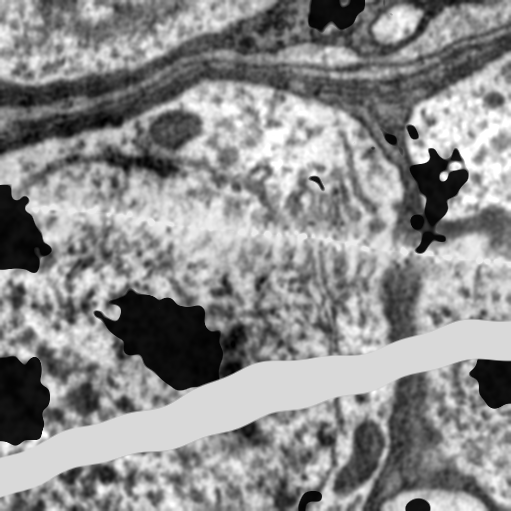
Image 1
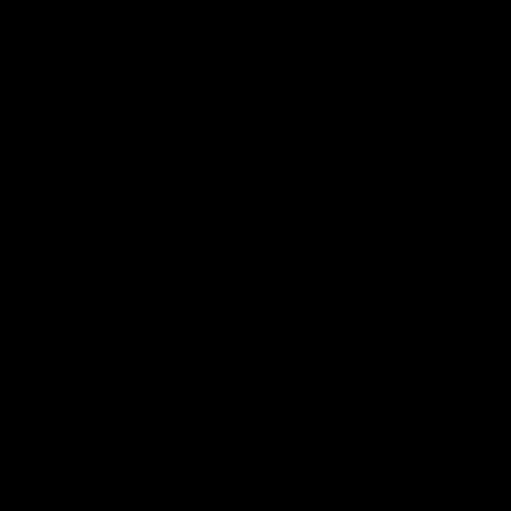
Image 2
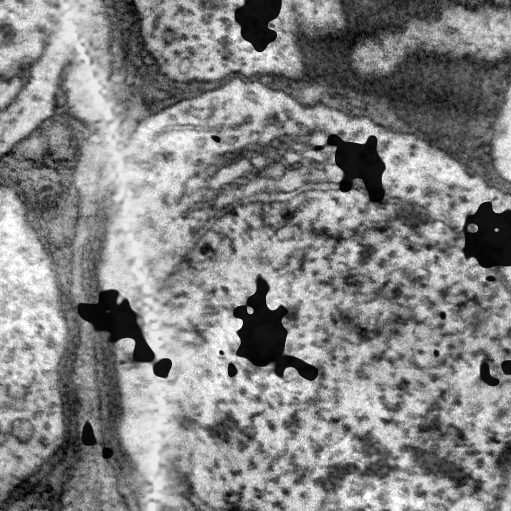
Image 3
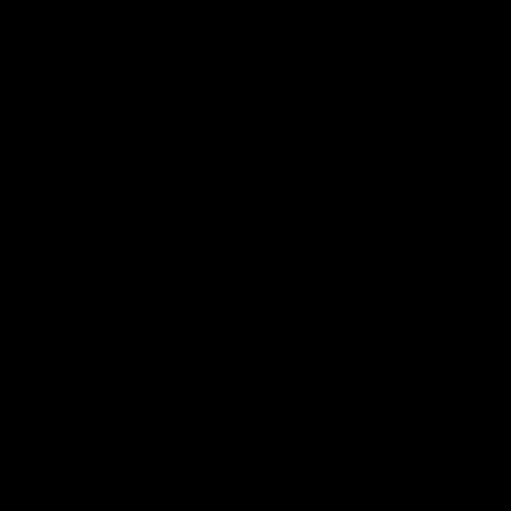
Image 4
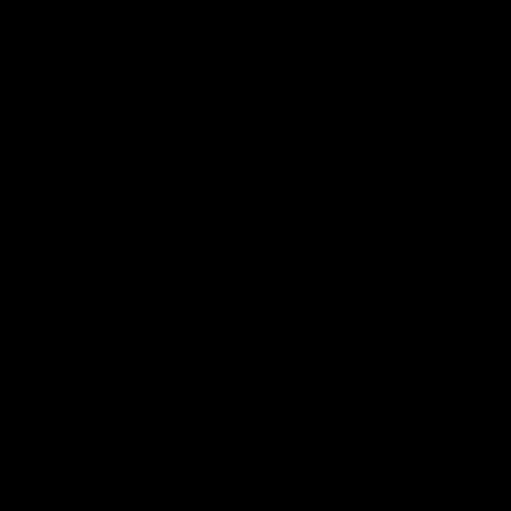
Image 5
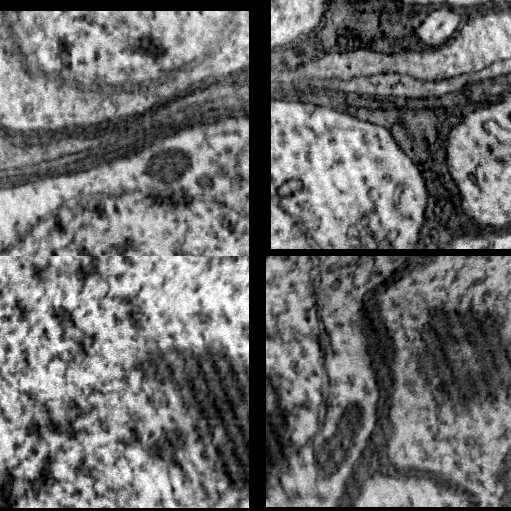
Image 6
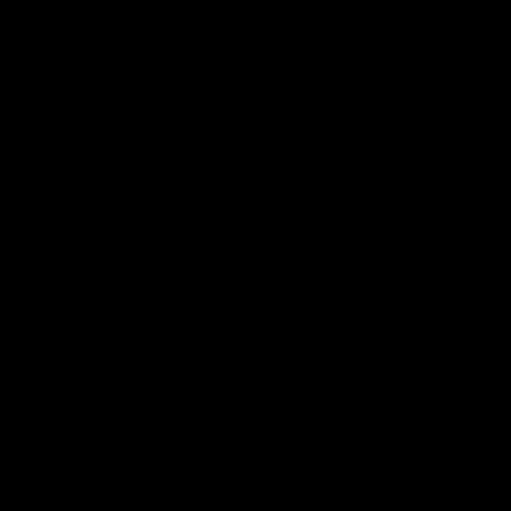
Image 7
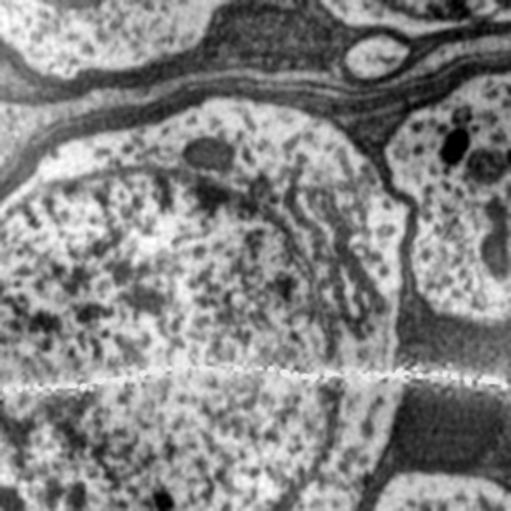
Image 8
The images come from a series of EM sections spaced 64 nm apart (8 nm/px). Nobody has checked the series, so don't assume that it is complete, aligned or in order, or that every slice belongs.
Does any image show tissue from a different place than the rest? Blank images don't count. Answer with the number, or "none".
none

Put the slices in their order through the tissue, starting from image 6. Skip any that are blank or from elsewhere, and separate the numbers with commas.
6, 1, 3, 8

